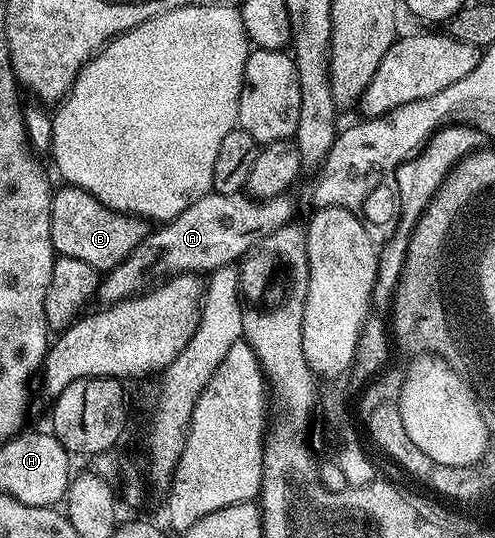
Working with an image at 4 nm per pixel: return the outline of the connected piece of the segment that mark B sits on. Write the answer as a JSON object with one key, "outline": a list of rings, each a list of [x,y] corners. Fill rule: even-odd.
{"outline":[[[63,184],[60,187],[52,193],[49,216],[49,232],[58,257],[73,256],[73,260],[85,260],[85,264],[93,264],[95,270],[106,272],[121,264],[137,243],[147,237],[149,226],[146,221],[120,216],[76,186]]]}

